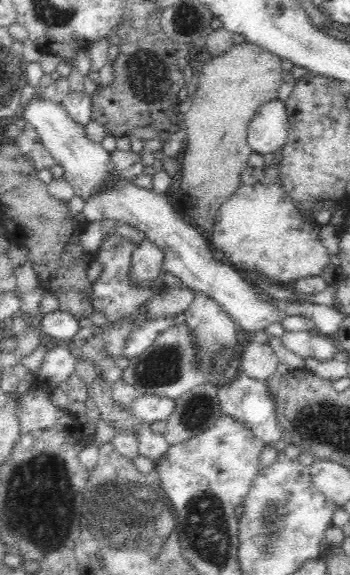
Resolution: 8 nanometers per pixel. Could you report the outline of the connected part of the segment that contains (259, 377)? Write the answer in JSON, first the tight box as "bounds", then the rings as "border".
{"bounds":[238,330,279,384],"border":[[[264,330],[252,335],[250,343],[243,344],[242,355],[239,359],[238,367],[247,377],[265,384],[275,375],[279,362],[278,357],[270,348],[269,341],[266,340]]]}

